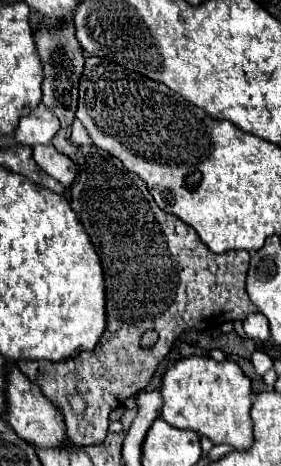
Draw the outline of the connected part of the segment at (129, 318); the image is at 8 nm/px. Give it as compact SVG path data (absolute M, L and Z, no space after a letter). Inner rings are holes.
M58 21L54 27L40 25L34 33L34 43L38 49L38 55L44 65L44 81L42 81L42 103L56 113L60 119L60 131L52 139L52 145L68 155L76 167L76 179L72 183L72 209L78 213L84 229L88 231L100 261L104 269L106 279L106 313L108 313L108 329L104 331L104 337L100 339L100 345L92 351L82 351L74 359L60 361L60 363L48 363L48 361L18 361L18 369L40 387L44 397L48 397L62 413L66 435L72 443L86 447L86 445L98 445L104 441L108 433L108 415L116 407L120 407L128 397L138 395L144 391L144 387L150 383L158 363L166 357L172 343L186 331L192 329L214 329L226 321L242 321L244 317L256 313L256 305L250 301L244 281L246 271L250 265L248 251L226 251L226 253L212 253L198 237L196 229L192 225L184 223L172 213L162 211L154 197L150 195L146 181L128 171L116 157L110 153L98 149L98 147L78 147L70 141L70 125L76 119L76 101L78 101L78 81L84 69L84 49L80 41L76 39L76 27L72 21ZM154 329L158 331L160 339L152 349L140 347L140 337L144 331ZM82 395L86 399L86 413L74 415L68 405L68 397Z

